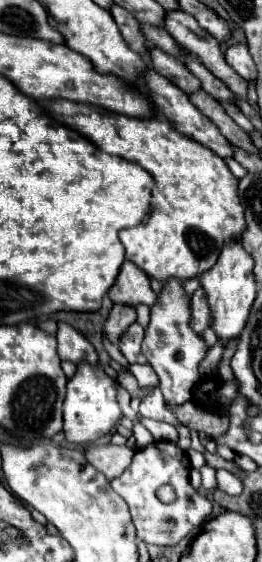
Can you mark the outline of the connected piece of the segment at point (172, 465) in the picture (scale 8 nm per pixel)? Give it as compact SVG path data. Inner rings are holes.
M155 442L141 448L135 454L135 460L125 468L125 472L111 482L111 488L127 502L133 524L137 528L137 538L155 546L177 544L195 526L199 526L213 508L213 502L207 500L205 496L199 496L189 484L189 458L173 442ZM165 476L181 476L181 478L165 478ZM179 480L181 480L181 496L179 496ZM161 484L171 484L175 488L177 492L175 502L171 504L159 502L156 490Z

